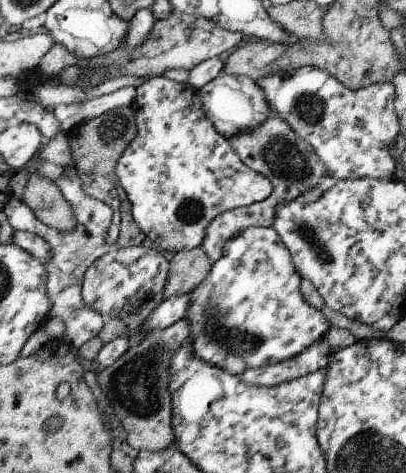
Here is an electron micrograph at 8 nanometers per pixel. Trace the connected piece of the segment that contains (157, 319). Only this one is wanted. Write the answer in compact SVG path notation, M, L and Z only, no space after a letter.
M190 295L171 296L163 300L144 322L144 332L172 326L176 321L186 317L190 308Z

